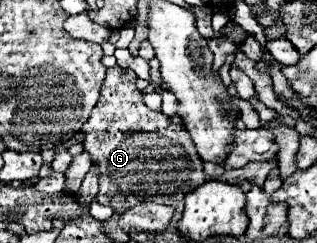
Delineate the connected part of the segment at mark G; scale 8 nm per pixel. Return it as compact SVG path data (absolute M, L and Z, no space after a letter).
M108 68L100 100L82 128L82 146L92 162L98 164L97 201L118 214L138 202L162 202L174 206L176 214L182 216L184 196L208 180L202 170L202 158L198 158L182 124L174 124L162 112L146 108L136 80L138 76L130 68Z

